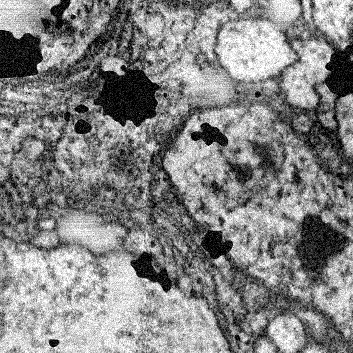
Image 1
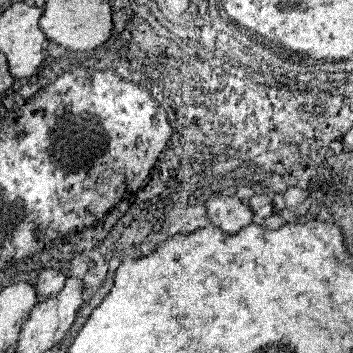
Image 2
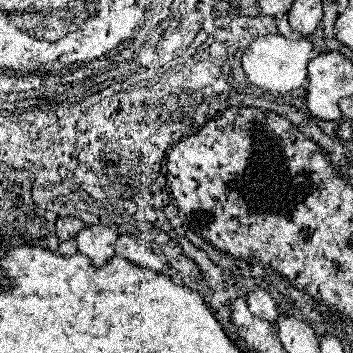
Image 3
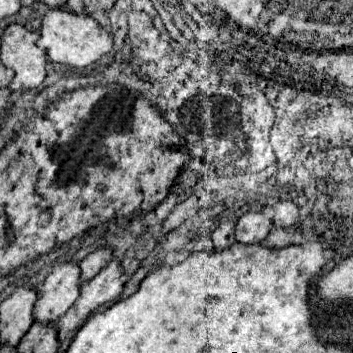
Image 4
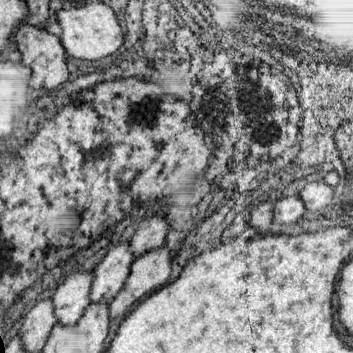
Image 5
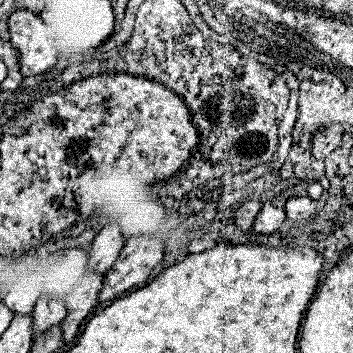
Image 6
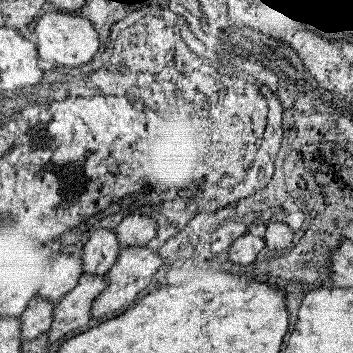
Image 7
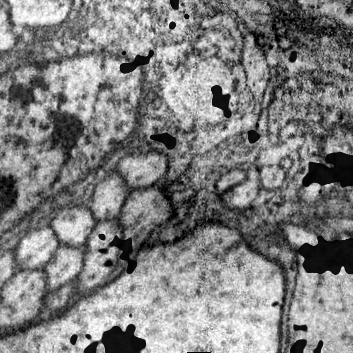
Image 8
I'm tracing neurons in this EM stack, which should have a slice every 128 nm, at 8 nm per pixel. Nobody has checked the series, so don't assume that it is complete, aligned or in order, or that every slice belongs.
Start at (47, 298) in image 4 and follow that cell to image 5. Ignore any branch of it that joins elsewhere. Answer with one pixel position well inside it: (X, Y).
(110, 276)

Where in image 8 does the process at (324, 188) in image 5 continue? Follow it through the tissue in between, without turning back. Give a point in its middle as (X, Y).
(272, 178)

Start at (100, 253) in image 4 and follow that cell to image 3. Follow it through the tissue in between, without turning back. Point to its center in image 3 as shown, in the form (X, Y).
(260, 302)

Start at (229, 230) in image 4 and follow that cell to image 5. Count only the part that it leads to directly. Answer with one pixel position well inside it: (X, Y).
(261, 217)

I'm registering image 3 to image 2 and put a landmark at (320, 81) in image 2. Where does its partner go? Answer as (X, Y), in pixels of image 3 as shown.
(20, 104)

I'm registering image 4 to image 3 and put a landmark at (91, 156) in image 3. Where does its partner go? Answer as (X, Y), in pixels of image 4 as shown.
(264, 145)

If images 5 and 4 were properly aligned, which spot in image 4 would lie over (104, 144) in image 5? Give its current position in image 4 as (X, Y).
(75, 145)

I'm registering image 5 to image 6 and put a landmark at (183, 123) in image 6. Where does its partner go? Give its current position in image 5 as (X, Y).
(191, 120)

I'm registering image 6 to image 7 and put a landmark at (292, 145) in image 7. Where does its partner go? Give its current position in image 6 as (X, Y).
(309, 114)

